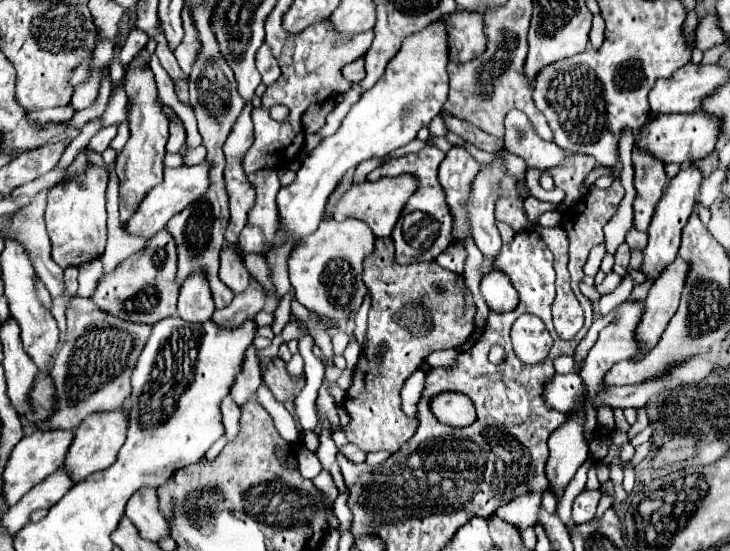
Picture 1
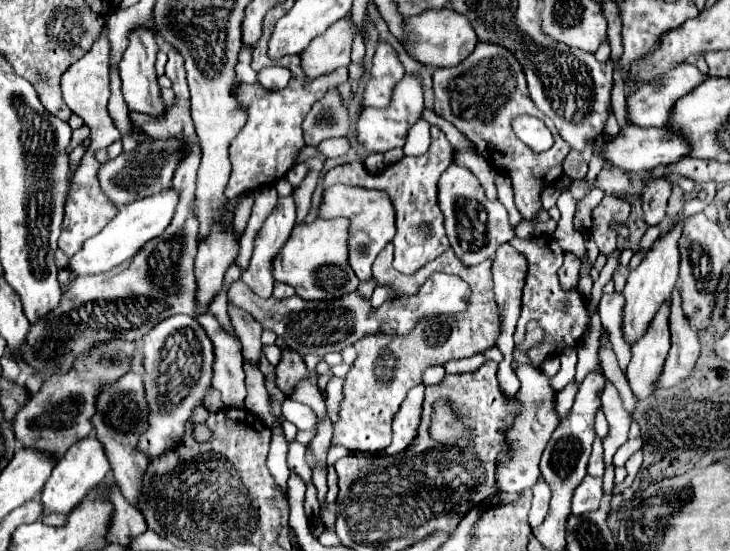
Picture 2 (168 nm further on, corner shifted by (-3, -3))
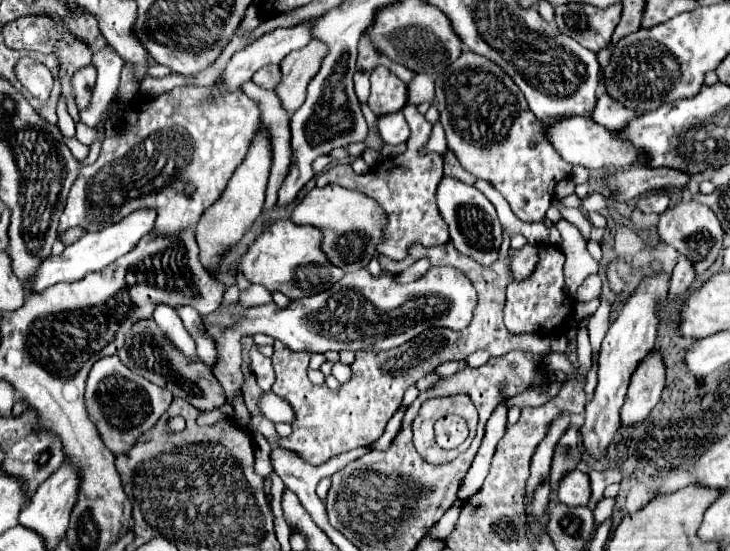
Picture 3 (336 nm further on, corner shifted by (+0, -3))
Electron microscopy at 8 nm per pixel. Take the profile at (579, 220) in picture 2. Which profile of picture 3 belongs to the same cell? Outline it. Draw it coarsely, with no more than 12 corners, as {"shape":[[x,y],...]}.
{"shape":[[563,209],[563,219],[581,231],[589,239],[591,223],[581,209]]}

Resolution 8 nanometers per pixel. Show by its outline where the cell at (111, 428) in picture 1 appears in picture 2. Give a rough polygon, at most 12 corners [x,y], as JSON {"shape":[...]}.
{"shape":[[86,437],[54,465],[42,515],[72,513],[110,473],[102,443]]}

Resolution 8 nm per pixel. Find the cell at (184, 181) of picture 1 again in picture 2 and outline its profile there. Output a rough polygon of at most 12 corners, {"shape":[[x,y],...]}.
{"shape":[[174,189],[134,201],[68,261],[104,273],[164,233]]}

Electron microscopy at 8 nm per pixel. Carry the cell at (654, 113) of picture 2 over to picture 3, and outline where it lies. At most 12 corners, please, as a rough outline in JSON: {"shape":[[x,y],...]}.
{"shape":[[599,93],[593,121],[617,131],[641,111]]}

